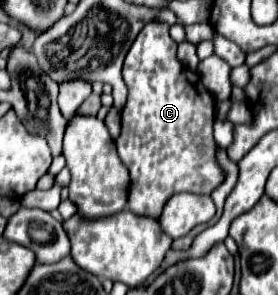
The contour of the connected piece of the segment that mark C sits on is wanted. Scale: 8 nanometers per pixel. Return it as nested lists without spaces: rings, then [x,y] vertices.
[[[150,22],[134,40],[126,60],[122,78],[128,86],[128,100],[122,110],[122,128],[116,138],[116,150],[124,166],[130,170],[132,192],[128,198],[128,210],[138,216],[160,218],[162,206],[180,192],[190,194],[206,194],[210,196],[226,178],[226,172],[216,160],[218,144],[214,140],[214,98],[202,86],[198,72],[188,70],[176,56],[178,44],[168,34],[166,24]]]

